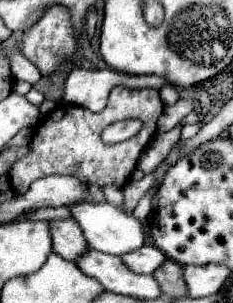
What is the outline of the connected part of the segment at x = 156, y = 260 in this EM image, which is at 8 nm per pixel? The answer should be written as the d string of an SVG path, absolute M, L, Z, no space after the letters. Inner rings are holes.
M143 245L139 251L131 251L121 259L123 263L127 263L127 267L131 267L131 271L147 275L147 273L153 273L165 261L165 255L157 247Z

